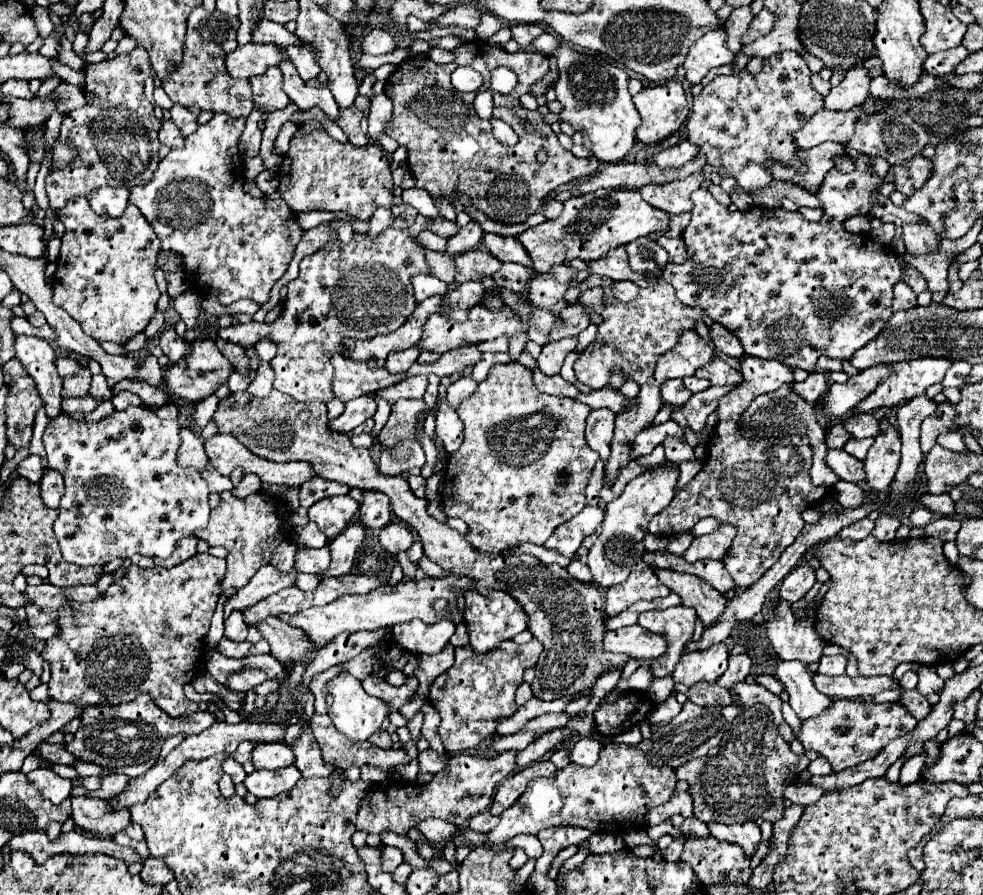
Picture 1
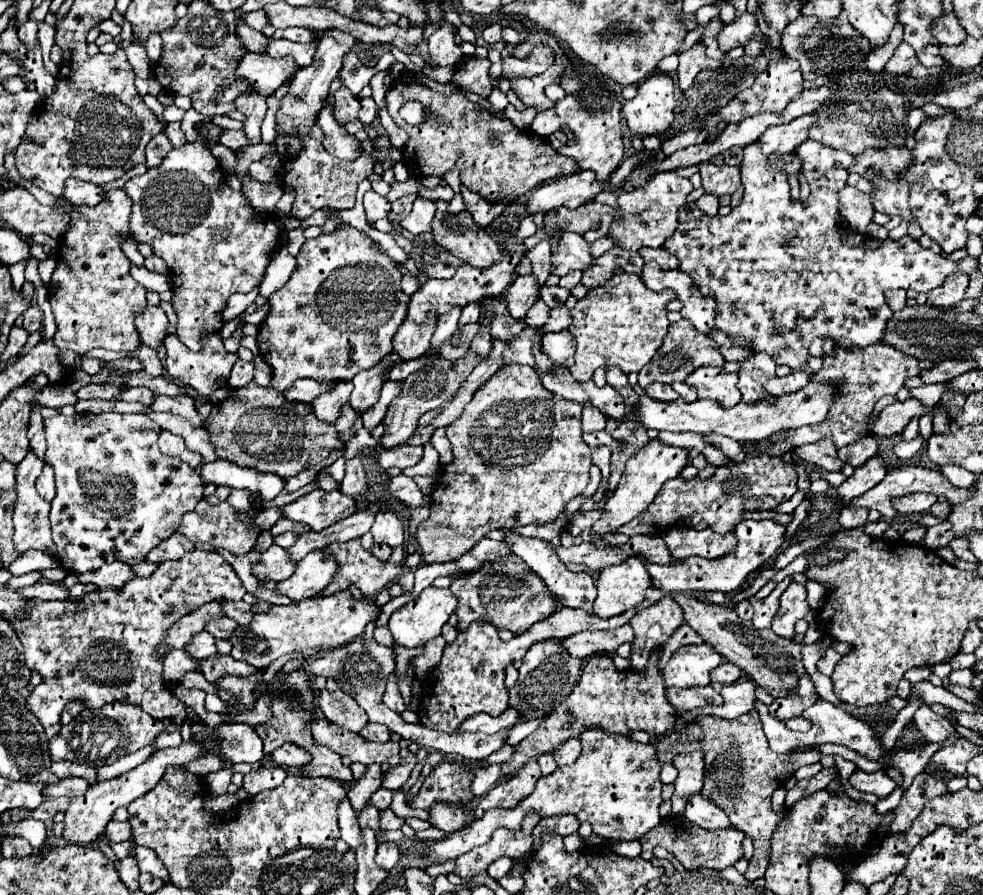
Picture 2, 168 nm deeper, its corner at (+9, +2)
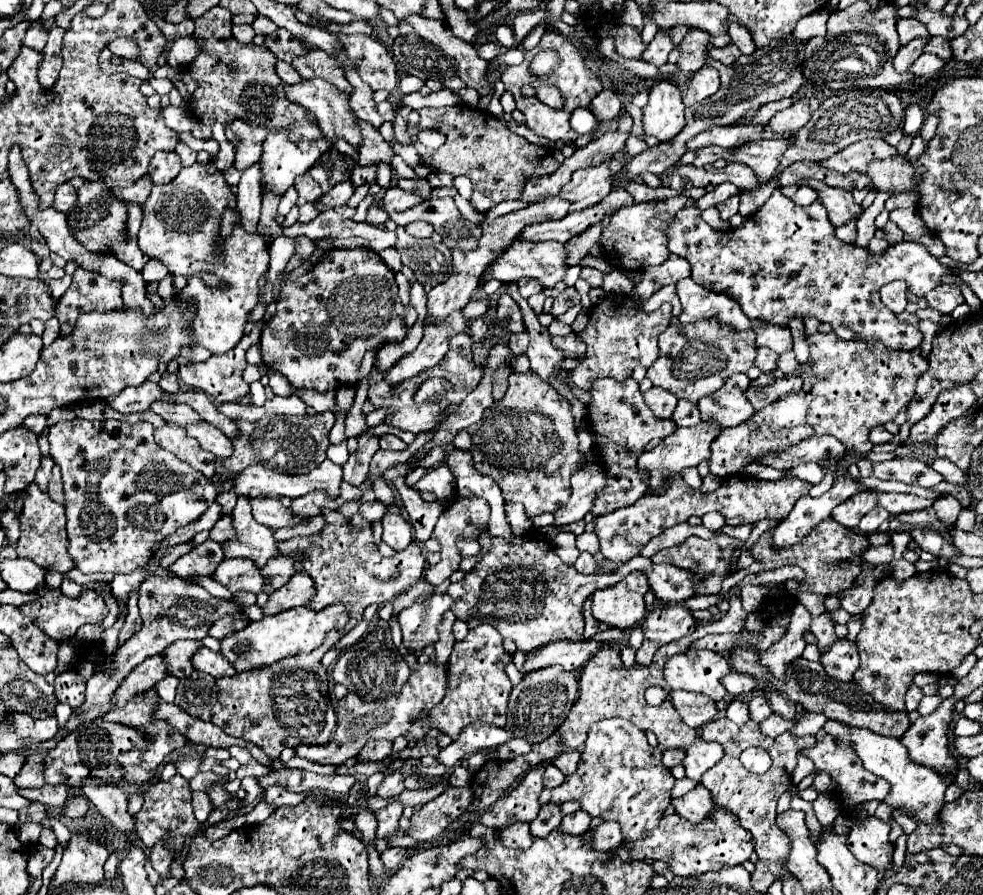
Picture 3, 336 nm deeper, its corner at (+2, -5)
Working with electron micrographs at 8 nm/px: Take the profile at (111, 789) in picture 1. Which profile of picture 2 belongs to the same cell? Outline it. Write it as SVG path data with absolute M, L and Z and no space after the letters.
M69 777L69 779L61 779L55 785L47 785L47 797L79 797L89 787L91 787L91 783L87 783L87 779Z

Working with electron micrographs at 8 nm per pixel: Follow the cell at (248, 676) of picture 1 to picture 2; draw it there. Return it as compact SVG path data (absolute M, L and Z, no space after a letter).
M213 655L211 659L205 659L201 663L201 673L207 677L209 683L217 683L225 675L235 675L235 677L251 677L259 669L251 667L249 663L235 661L231 655Z

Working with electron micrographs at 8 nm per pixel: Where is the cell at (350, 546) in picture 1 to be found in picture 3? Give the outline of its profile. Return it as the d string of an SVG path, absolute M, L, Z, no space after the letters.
M294 574L280 590L268 596L262 612L264 616L272 616L290 608L304 606L314 596L314 582L308 574Z

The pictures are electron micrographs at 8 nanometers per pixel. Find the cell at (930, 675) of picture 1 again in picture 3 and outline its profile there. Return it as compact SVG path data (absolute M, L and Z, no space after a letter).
M822 612L820 616L814 616L810 630L818 638L818 648L820 650L830 646L830 642L834 642L834 638L838 638L834 634L834 620L832 620L830 612Z

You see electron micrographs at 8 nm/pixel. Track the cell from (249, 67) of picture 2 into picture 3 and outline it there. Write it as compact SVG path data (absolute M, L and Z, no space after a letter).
M312 78L312 80L302 80L300 84L294 84L294 86L286 84L286 96L292 98L292 102L298 102L300 106L304 106L306 110L310 110L312 114L318 116L318 122L320 122L318 126L326 138L342 138L350 146L354 146L356 152L360 150L362 134L360 134L360 126L358 126L358 116L354 114L354 110L350 110L346 92L338 90L334 84L330 84L322 78Z

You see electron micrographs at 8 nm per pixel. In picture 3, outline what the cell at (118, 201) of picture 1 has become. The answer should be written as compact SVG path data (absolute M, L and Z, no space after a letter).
M62 184L56 188L54 192L54 202L52 202L52 208L58 210L58 212L64 212L70 210L70 206L74 206L74 194L76 190L70 186L70 184Z

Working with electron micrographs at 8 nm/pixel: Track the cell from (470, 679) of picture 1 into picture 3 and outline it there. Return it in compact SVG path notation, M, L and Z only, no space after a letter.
M490 624L476 626L466 634L464 640L456 642L450 654L450 680L446 696L438 706L434 706L434 710L430 710L432 728L444 730L454 740L470 722L486 722L504 728L508 696L512 690L504 668L510 660L512 656L502 648L502 636Z

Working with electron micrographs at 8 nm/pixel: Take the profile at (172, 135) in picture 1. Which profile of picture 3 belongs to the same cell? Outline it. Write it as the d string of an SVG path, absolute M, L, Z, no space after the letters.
M158 152L152 162L150 162L150 176L154 184L168 184L172 182L178 172L180 172L182 164L176 152Z

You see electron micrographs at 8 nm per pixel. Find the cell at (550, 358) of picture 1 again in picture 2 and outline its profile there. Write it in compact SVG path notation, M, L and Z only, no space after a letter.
M557 331L557 333L545 333L541 337L541 351L555 363L561 365L567 357L573 357L575 345L569 331Z

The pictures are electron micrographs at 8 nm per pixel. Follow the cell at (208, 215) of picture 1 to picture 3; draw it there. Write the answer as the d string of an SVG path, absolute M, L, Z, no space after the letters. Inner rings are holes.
M212 162L206 166L192 164L188 168L182 168L174 182L170 182L166 186L154 186L152 194L142 204L144 218L142 218L142 226L138 232L138 246L144 254L164 262L170 274L184 274L190 278L188 286L180 292L180 296L184 296L184 298L198 300L198 316L190 324L190 334L194 336L196 344L208 348L212 354L224 354L240 342L240 338L244 336L244 326L250 318L250 312L258 304L258 280L268 270L268 248L266 248L264 238L260 234L244 232L242 226L236 226L232 236L226 238L224 254L218 252L216 246L218 246L220 216L222 216L222 210L226 210L228 206L230 208L236 206L236 196L230 192L230 186L226 184L224 176L218 174L216 166ZM196 272L214 272L216 276L224 278L230 284L230 290L226 290L226 292L208 290L200 278L192 276Z

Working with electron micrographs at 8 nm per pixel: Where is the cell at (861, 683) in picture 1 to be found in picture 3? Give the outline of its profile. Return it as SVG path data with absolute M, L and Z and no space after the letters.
M772 714L770 718L766 718L766 720L760 722L760 728L762 728L764 736L780 736L782 732L790 730L792 724L796 724L796 720L784 720L784 718Z

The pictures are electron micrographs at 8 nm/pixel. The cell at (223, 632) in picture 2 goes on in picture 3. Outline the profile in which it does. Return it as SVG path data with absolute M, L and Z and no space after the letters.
M228 614L228 616L220 618L220 620L216 620L212 624L212 628L210 628L208 634L214 636L214 638L218 638L218 640L222 640L226 634L242 630L246 624L248 624L248 620L242 618L242 614Z

